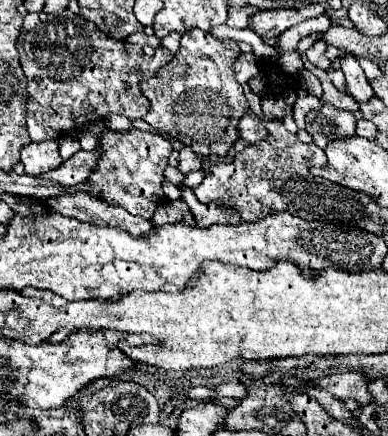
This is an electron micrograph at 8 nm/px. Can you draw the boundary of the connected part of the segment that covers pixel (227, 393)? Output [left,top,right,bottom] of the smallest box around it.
[211,383,247,399]

